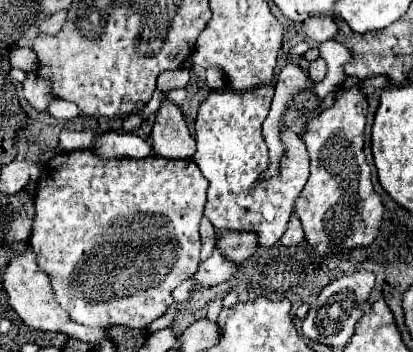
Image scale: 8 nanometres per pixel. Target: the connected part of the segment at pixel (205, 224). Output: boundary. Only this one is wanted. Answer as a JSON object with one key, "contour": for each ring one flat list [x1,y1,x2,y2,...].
{"contour":[[202,217,199,233,202,235,202,251,200,251,202,257,200,257,200,263,204,263,212,255,214,247,216,247,216,229,206,217]]}

